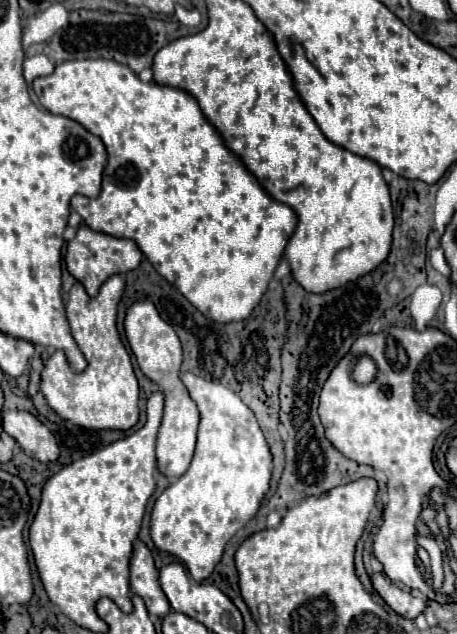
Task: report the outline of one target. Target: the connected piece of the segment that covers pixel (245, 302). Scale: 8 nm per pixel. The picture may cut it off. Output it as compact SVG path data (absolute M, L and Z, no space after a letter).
M78 59L78 61L66 61L56 65L54 73L48 77L38 77L34 81L34 91L38 95L38 101L44 109L48 109L54 115L64 115L68 119L78 121L80 125L84 125L92 135L98 135L106 149L108 149L108 165L104 169L104 181L102 181L102 191L96 199L88 199L84 195L74 195L72 197L72 209L76 213L80 213L80 217L84 219L84 223L94 229L94 231L102 231L108 235L118 235L118 237L126 237L126 239L134 239L138 243L138 247L142 247L142 253L148 257L148 261L154 265L154 269L168 281L172 283L194 307L198 307L198 311L202 311L208 319L214 319L218 323L232 323L232 321L242 321L246 319L252 309L260 303L260 299L264 297L270 279L274 277L274 271L284 255L284 247L288 243L288 239L292 237L298 217L294 213L292 207L272 199L264 187L258 183L258 179L244 167L244 163L238 159L238 155L234 155L226 145L222 135L218 133L218 129L206 119L206 115L202 113L198 101L182 89L176 87L168 87L168 85L158 85L158 83L142 83L138 79L138 75L112 59Z

